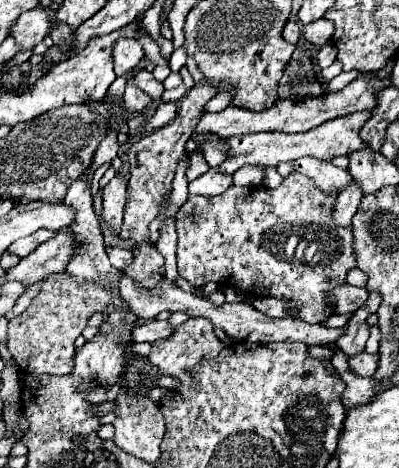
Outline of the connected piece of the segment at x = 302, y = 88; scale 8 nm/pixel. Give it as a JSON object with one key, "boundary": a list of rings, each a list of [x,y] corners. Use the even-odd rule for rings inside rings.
{"boundary":[[[300,40],[298,48],[292,54],[292,60],[284,68],[284,76],[278,84],[278,98],[292,98],[302,100],[310,96],[326,94],[322,88],[316,70],[314,70],[314,50],[306,40]]]}

